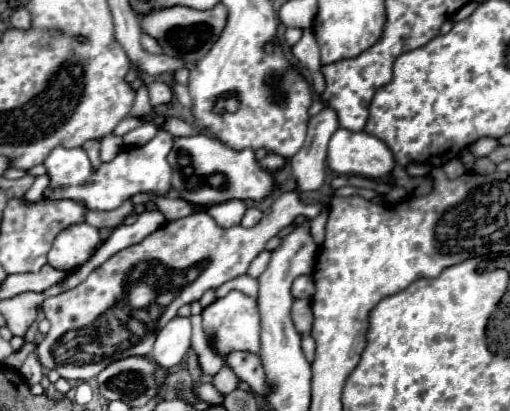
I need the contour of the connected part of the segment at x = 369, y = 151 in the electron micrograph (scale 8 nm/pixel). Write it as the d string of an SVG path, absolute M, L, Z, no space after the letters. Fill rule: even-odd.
M339 128L329 140L327 166L337 174L387 178L395 166L395 158L379 138L367 132Z

